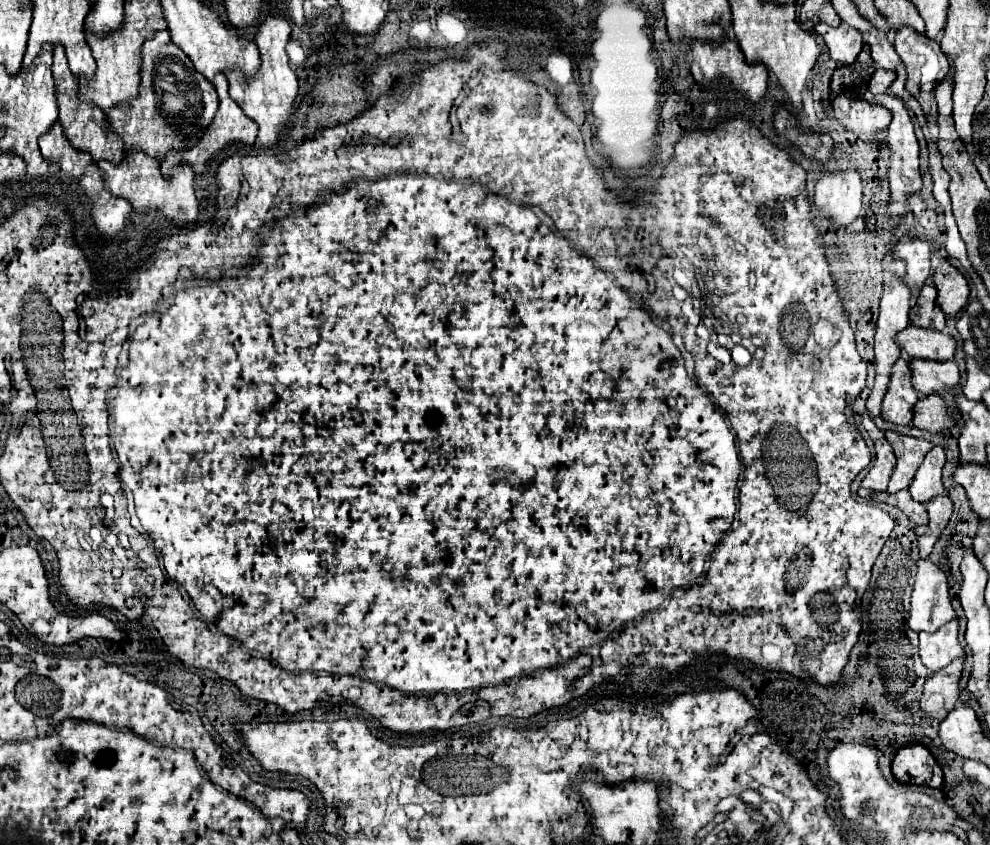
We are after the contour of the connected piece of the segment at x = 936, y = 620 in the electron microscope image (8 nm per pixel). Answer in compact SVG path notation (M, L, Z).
M930 560L916 562L916 578L908 624L916 632L932 632L956 618L950 602L946 574Z

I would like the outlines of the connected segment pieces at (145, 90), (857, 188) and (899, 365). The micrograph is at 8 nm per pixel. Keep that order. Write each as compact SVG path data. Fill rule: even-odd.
M158 30L152 40L144 42L140 78L140 96L108 112L110 128L122 138L124 152L130 154L134 148L140 148L144 154L164 162L168 150L182 152L196 146L216 116L218 94L196 72L192 60L170 40L168 30Z
M858 172L826 174L816 182L814 208L822 218L828 218L834 228L852 224L862 208L862 182Z
M900 358L892 368L886 398L882 402L882 416L894 424L910 424L914 404L920 400L912 386L912 370L906 358Z

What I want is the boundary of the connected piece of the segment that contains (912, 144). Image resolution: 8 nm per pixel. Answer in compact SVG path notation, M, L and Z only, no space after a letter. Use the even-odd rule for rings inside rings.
M878 94L878 96L868 96L868 102L880 104L892 112L892 122L886 132L886 146L890 150L890 164L888 164L888 180L890 180L890 192L892 192L890 212L894 216L902 216L906 198L922 188L922 178L920 178L920 170L918 170L918 142L914 136L914 128L912 128L908 110L900 98L892 96L892 94Z

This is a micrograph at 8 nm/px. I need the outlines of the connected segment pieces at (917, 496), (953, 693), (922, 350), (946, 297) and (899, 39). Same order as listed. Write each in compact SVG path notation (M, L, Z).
M934 446L924 462L920 464L912 484L910 484L910 494L916 502L928 502L930 498L938 496L938 494L944 494L944 486L942 486L942 466L946 462L946 454L944 454L944 448L942 446Z
M956 658L944 670L932 674L924 684L920 706L928 718L942 720L958 700L958 680L962 674L964 660Z
M910 324L896 336L896 342L910 358L924 358L934 362L948 362L954 360L956 354L956 340L938 330L924 330Z
M942 262L936 268L934 274L934 284L938 290L936 304L944 310L946 316L956 316L968 302L970 288L966 278L948 262Z
M900 28L896 32L894 38L894 48L898 52L898 56L902 58L906 72L908 72L908 80L906 80L906 90L924 106L924 104L934 104L934 90L936 86L946 78L946 74L950 72L950 64L948 58L942 54L940 46L936 40L926 38L924 34L918 34L912 28Z

